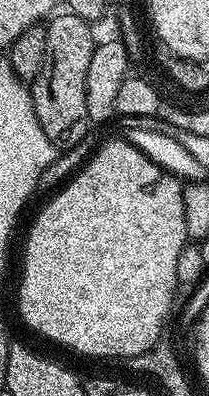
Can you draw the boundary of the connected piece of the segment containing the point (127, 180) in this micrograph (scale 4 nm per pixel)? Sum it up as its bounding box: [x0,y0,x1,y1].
[19,138,187,359]

